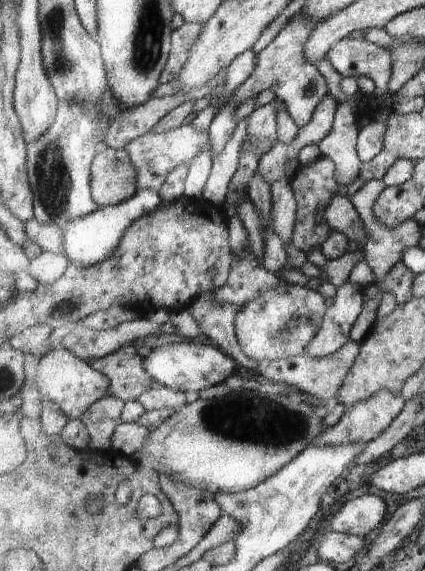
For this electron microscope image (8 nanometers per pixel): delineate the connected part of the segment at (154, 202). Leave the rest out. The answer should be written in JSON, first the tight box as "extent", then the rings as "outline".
{"extent":[65,191,164,267],"outline":[[[157,191],[138,192],[129,200],[122,204],[110,205],[109,207],[99,206],[95,213],[88,213],[83,217],[71,219],[65,233],[65,254],[73,263],[83,263],[87,267],[103,263],[107,259],[111,259],[115,255],[115,251],[121,247],[125,233],[129,227],[133,227],[139,219],[143,219],[145,215],[153,215],[157,213],[161,207],[164,207],[163,197]]]}

